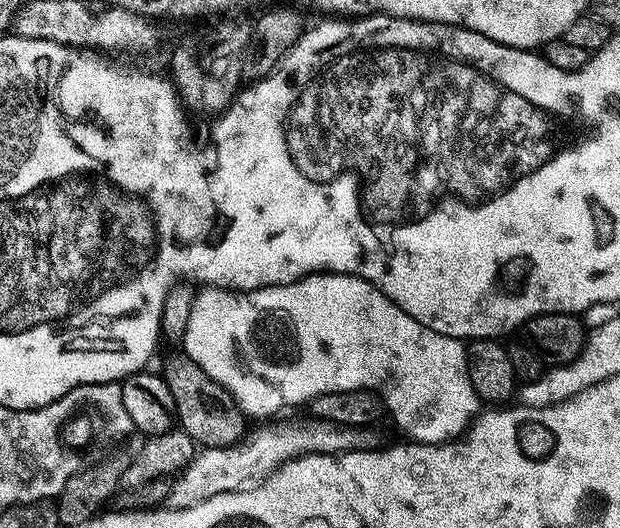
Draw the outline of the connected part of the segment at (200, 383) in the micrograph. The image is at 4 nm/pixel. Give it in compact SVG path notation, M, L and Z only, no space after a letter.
M178 355L169 357L161 369L163 381L173 394L178 427L203 448L224 448L238 444L245 435L245 416L239 411L238 404L216 380L201 370L201 366L197 366L197 362L193 362L193 358Z

